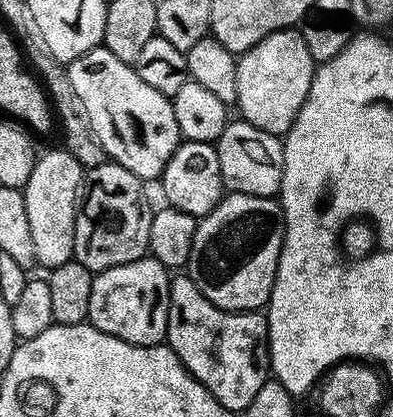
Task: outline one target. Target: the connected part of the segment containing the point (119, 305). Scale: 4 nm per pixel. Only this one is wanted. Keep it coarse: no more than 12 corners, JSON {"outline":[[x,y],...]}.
{"outline":[[151,255],[93,279],[88,324],[166,340],[170,270]]}

